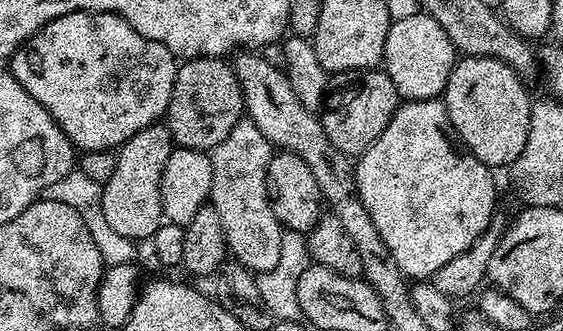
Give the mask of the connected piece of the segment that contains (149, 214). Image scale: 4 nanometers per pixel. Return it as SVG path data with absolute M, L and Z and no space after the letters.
M157 121L134 133L134 137L130 137L115 152L114 173L102 185L101 193L102 213L105 214L107 224L115 232L135 241L148 241L160 228L160 224L165 222L160 200L160 182L162 169L166 169L166 161L170 161L173 149L172 135L168 132L167 126Z

